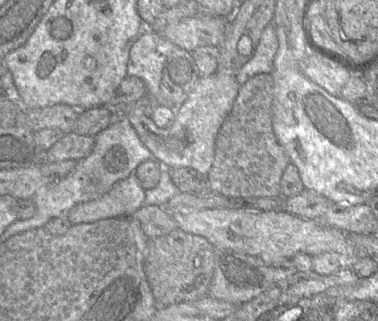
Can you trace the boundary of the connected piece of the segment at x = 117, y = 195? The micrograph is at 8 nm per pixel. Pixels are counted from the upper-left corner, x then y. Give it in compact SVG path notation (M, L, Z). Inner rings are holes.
M135 173L117 182L101 197L75 205L69 212L72 225L132 215L144 205L145 190Z

